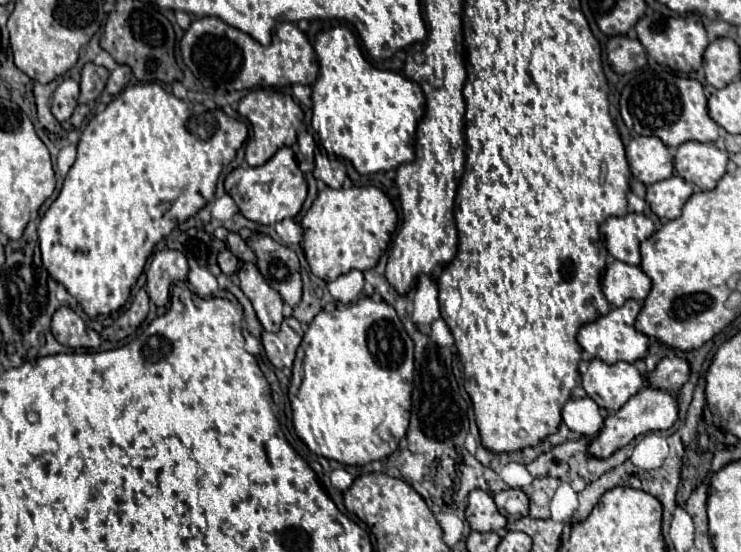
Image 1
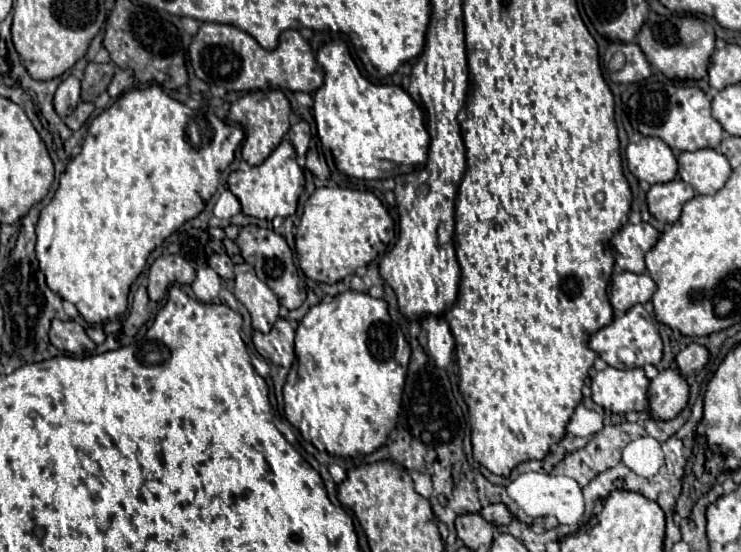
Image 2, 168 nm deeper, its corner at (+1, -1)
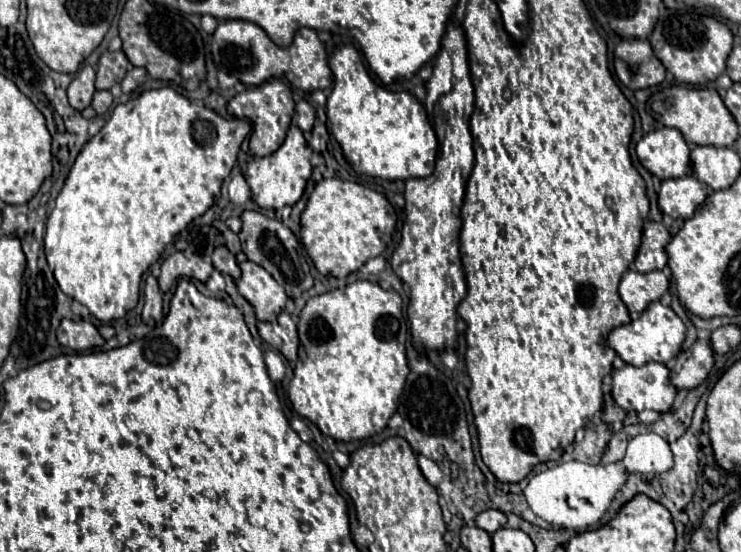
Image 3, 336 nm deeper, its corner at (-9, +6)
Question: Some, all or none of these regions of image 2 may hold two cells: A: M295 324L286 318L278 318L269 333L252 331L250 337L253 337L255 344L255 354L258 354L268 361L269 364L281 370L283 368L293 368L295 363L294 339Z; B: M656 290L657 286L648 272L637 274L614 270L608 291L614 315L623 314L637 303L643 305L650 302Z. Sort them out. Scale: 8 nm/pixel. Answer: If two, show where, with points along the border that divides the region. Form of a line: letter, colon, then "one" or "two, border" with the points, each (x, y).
A: one
B: one

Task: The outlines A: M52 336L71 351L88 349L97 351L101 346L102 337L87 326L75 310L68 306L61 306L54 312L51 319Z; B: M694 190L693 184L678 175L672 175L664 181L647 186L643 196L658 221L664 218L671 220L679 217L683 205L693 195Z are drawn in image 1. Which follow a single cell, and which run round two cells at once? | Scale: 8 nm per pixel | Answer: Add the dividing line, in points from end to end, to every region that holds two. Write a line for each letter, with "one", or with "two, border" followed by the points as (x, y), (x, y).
A: one
B: one

